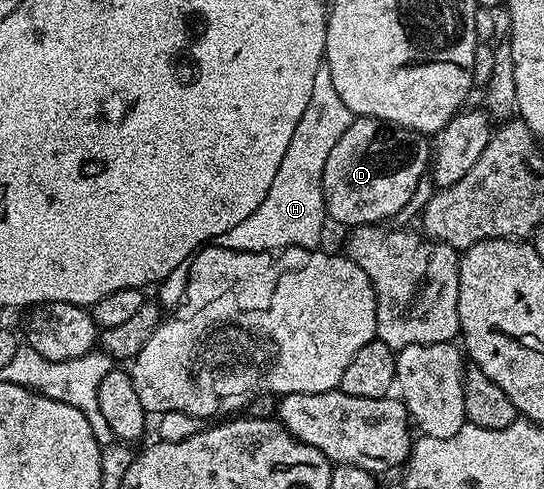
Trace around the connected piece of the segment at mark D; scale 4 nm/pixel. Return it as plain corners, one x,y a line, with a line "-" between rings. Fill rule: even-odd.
355,116
354,122
348,127
348,131
344,131
344,135
340,135
340,139
336,142
336,147
332,147
332,151
328,154
328,163
324,163
324,175
322,176
322,194
326,200
326,216
331,222
339,221
345,227
357,227
360,225
377,225
379,223
389,222
389,217
394,217
410,200
414,197
414,192
418,189
422,177
427,176
428,166
432,156
432,141
427,134
418,133
415,129
405,129
403,125
391,125
385,121
378,121
374,117

